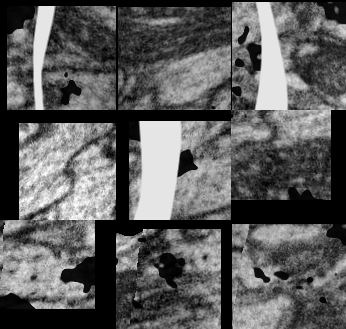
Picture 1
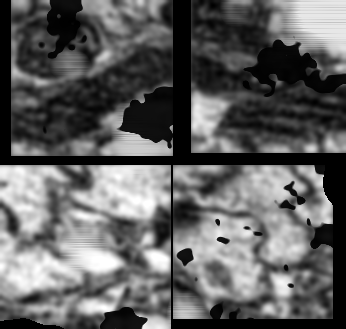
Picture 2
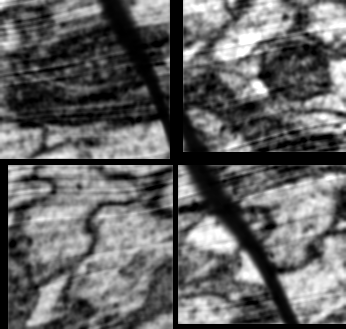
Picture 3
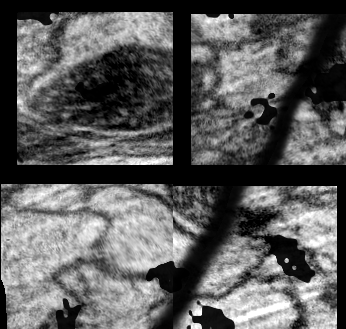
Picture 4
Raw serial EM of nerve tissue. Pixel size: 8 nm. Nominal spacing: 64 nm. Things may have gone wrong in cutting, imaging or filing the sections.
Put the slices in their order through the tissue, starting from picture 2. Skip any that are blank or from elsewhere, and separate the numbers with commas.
2, 3, 1, 4

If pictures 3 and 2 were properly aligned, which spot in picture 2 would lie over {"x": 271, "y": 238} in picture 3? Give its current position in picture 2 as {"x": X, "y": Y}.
{"x": 63, "y": 219}

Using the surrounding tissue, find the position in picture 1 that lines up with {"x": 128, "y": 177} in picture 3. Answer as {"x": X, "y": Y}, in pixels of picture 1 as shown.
{"x": 201, "y": 96}

